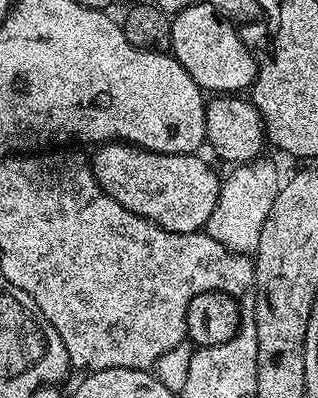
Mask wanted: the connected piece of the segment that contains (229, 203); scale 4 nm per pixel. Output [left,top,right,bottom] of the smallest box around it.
[205,158,280,253]

